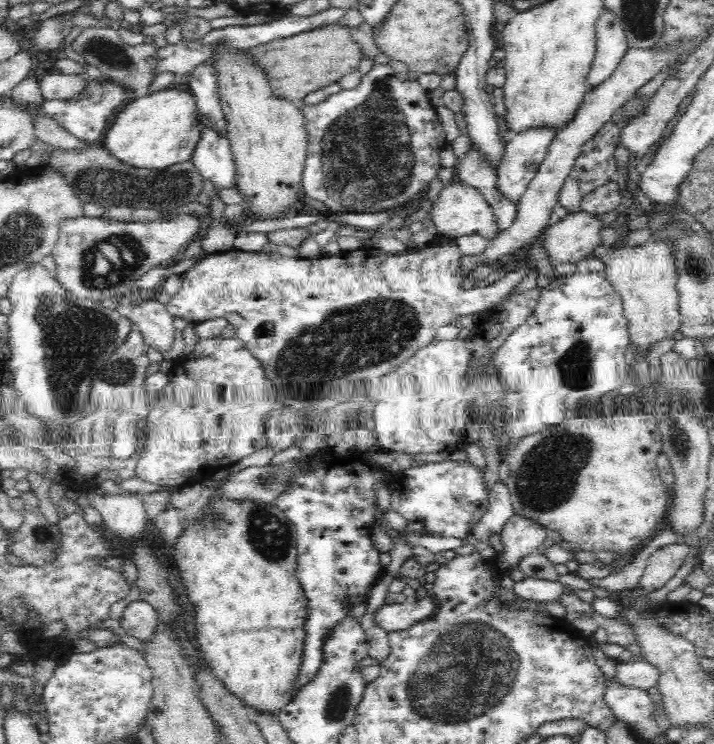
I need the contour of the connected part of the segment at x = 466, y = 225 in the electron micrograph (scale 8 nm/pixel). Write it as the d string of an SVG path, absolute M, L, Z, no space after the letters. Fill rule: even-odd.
M453 179L444 184L440 196L432 203L430 220L436 227L438 236L458 238L459 236L479 234L491 240L494 232L494 213L492 207L486 202L485 196L472 184Z

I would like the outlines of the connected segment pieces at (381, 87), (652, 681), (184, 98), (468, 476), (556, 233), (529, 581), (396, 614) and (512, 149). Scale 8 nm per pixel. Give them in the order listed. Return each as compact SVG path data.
M375 62L355 88L341 88L340 92L319 104L299 104L308 141L301 180L303 196L323 202L331 215L372 214L387 211L390 207L402 209L406 201L417 197L438 174L442 152L447 145L442 125L437 121L437 110L426 94L427 90L418 80L412 80L408 73L400 73L390 65Z
M642 659L633 663L618 661L616 668L614 668L614 674L602 678L604 690L609 687L610 683L618 683L622 687L649 690L656 687L657 682L658 669L652 667L646 661L642 661Z
M170 87L155 91L140 99L126 102L120 114L114 118L110 129L104 133L102 146L110 155L130 167L161 171L173 164L183 163L192 158L192 152L198 142L198 123L195 117L195 99L188 91L174 91Z
M442 461L441 463L426 463L422 466L412 466L393 477L387 478L387 490L391 499L391 510L402 516L406 521L422 523L425 531L432 537L454 537L464 539L469 536L473 527L487 512L489 493L485 486L483 474L467 461Z
M580 210L576 213L568 213L564 220L549 225L541 237L544 251L547 253L549 260L551 262L560 262L560 264L562 262L574 264L592 254L602 244L600 230L602 230L604 222L600 218L602 218L602 212L590 214L585 210Z
M524 578L514 586L513 593L522 601L537 603L553 603L566 594L573 594L567 586L550 580L538 578Z
M432 594L413 602L407 600L403 604L384 604L372 612L372 621L386 633L398 632L410 628L418 621L424 621L436 614L438 602Z
M530 130L512 135L505 144L502 162L496 170L496 190L506 200L517 203L543 162L554 130Z

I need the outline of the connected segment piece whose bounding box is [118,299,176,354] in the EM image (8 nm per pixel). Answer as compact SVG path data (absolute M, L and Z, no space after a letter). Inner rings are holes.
M145 299L118 309L132 323L148 347L166 353L173 345L175 327L173 316L157 299Z

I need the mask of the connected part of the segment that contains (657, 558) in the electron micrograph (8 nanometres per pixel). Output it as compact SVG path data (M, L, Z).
M680 542L663 546L653 552L647 561L639 588L648 593L663 588L685 563L692 548L685 542Z

